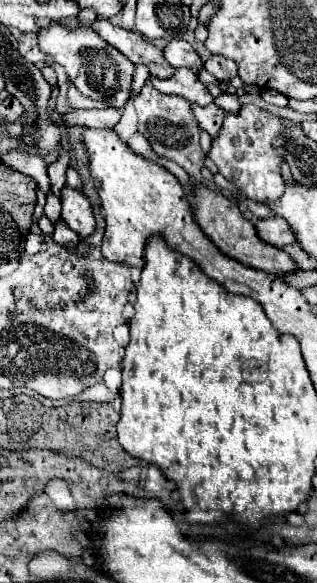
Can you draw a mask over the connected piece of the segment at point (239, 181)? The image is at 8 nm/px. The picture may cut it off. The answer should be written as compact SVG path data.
M254 104L242 106L238 114L228 114L220 136L212 140L210 158L218 166L218 172L232 180L242 194L246 194L254 202L276 200L284 192L284 178L280 174L280 164L284 162L284 154L272 146L272 140L282 132L280 118L272 112L256 108Z

